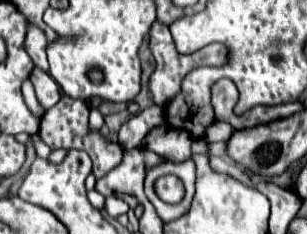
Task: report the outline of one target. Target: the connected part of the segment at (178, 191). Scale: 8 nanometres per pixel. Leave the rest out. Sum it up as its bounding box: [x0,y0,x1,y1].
[155,175,185,203]

